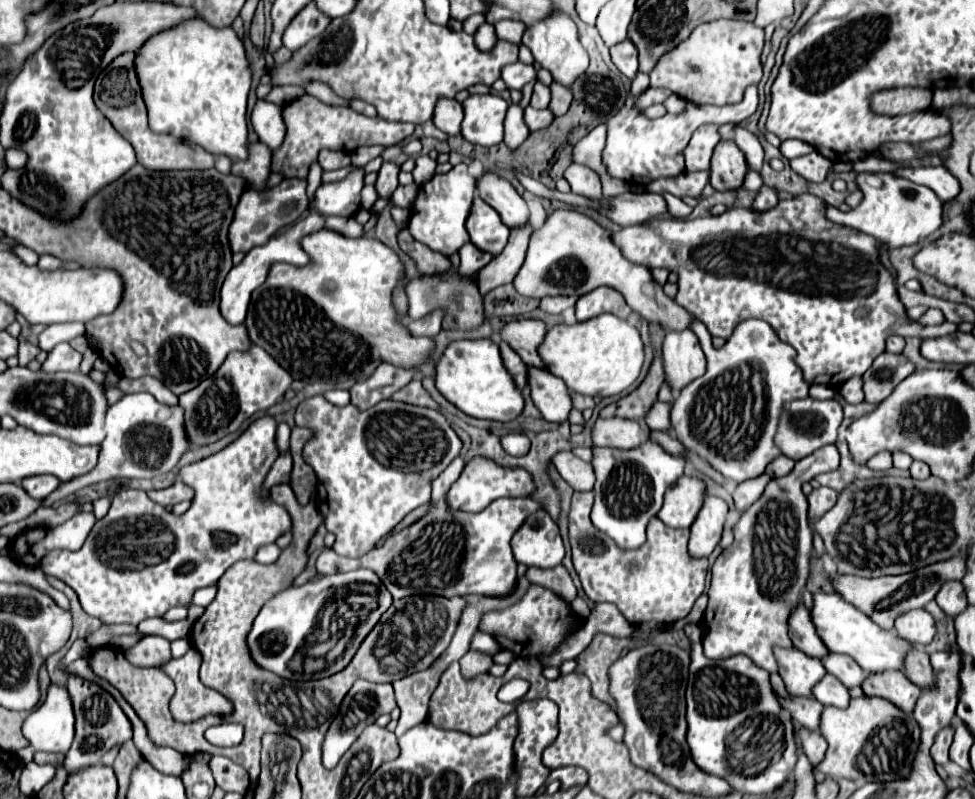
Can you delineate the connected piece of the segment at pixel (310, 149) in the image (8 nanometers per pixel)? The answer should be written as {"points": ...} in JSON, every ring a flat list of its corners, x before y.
{"points":[[309,94,285,104,283,120,287,126,287,134,283,146,273,152,273,172,281,172,285,178,305,178,311,162,317,160,321,148,353,152,359,146,395,146,415,132,413,124,389,122,379,116,369,118,349,106,329,106]]}

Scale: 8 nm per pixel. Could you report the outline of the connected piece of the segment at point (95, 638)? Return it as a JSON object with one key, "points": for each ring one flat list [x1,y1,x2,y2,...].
{"points":[[101,624,97,630,89,632,85,636,85,642,91,650,95,650,97,646,107,646,111,644,113,638,123,636,123,634,137,634,135,626,115,626,115,624]]}

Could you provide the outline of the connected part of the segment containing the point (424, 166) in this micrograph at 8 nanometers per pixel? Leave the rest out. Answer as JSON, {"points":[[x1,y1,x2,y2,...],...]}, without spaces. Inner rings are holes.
{"points":[[427,154,417,156,417,166,415,166,415,170,413,170,415,184,421,186,421,184,429,182,429,180,433,178,433,174,435,174,435,166,437,166,437,160,435,160,435,158,431,158,431,156,427,156]]}

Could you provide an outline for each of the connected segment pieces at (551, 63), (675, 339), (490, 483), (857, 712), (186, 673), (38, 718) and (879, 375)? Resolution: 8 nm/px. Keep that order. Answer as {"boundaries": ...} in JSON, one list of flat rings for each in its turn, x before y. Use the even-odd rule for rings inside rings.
{"boundaries":[[[555,8,549,16,529,24,523,34,523,44,533,52,535,62,539,62,541,68,549,70,553,74,553,80,563,82,563,86,571,86,571,82,575,82,589,66,587,50,577,38,577,26,561,8]],[[669,330,663,342,663,362,665,378,677,394,689,382,705,374,705,354,697,336,687,330]],[[473,458,461,472,459,480,449,488,445,500,447,506,453,510,463,510,463,512,481,512,487,508,493,500,497,498,517,498,517,496,529,496,533,492,533,482,529,472,521,468,501,468,493,460,485,458]],[[851,698,849,708,839,710,839,708,825,708,821,714,821,734,825,736,829,750,827,750,827,758,825,762,821,762,821,772,825,772,831,778,849,778,853,782,865,782,865,774,859,770,859,754,863,752,863,746,869,742,869,738,881,730,881,728,889,728,891,724,897,724,897,746,901,748,903,754,899,754,899,762,903,762,901,766,893,768,893,778,891,780,901,780,907,778,911,774,911,762,915,758,917,752,917,744,919,744,919,726,917,722,897,710,891,702,885,702,881,698]],[[191,648,183,658,169,660,169,662,162,665,164,672,169,674,169,678,177,686,177,692,171,698,169,708,171,708,173,718,177,718,181,722,195,722,195,720,199,720,199,718,203,718,207,714,225,716,225,714,233,712,233,704,229,700,225,700,223,694,219,694,219,692,215,692,215,690,211,690,211,688,207,688,207,686,203,686,199,682,199,666,201,666,201,654,195,648]],[[51,684,45,702,43,702,37,710,33,710,33,712,27,716,23,730,25,730,25,738,29,740,29,746,27,746,25,750,21,750,19,756,21,756,25,762,31,762,35,752,57,752,57,754,67,754,69,748,71,748,71,744,73,744,73,736,75,736,73,706,71,706,71,700,69,700,67,690,65,690,63,686]],[[883,352,873,366,863,374,863,392,865,402,879,404,883,402,893,388,915,372,915,366,901,354]]]}

